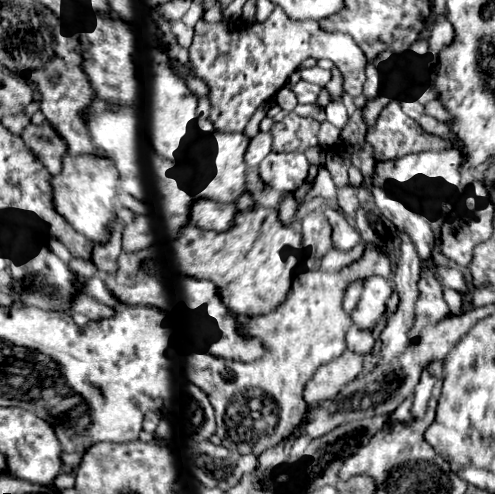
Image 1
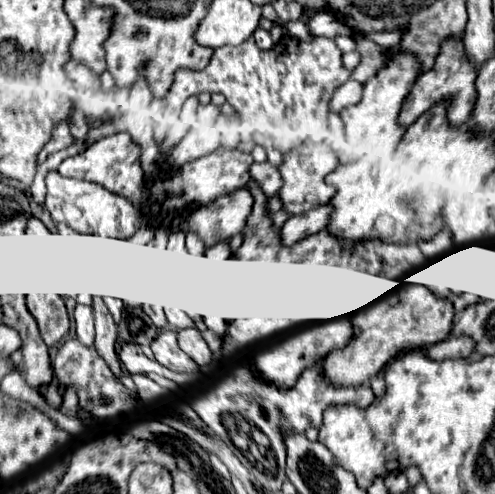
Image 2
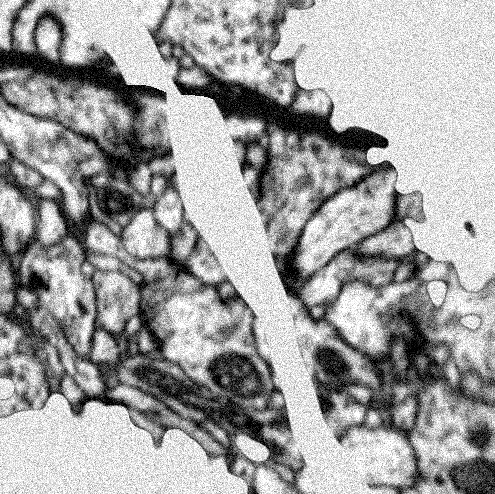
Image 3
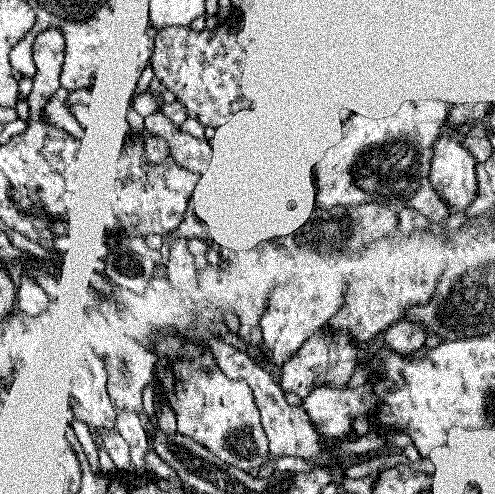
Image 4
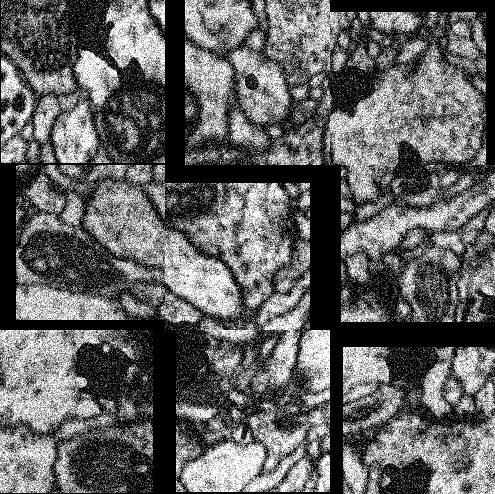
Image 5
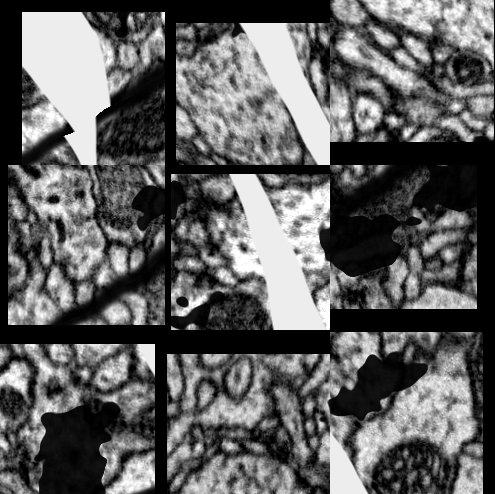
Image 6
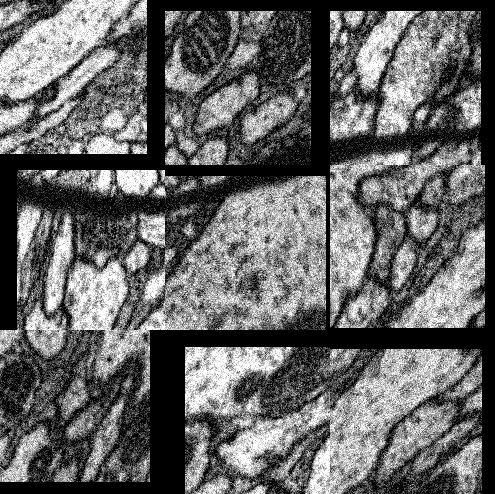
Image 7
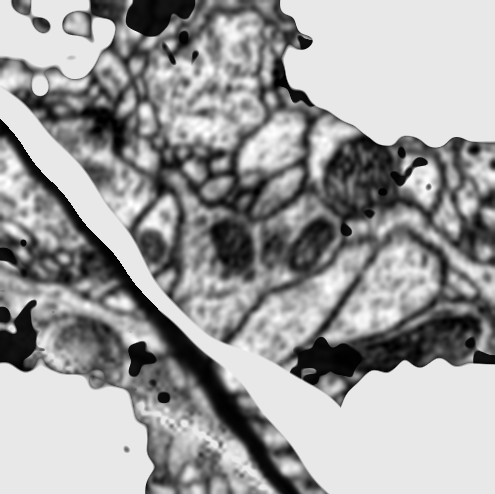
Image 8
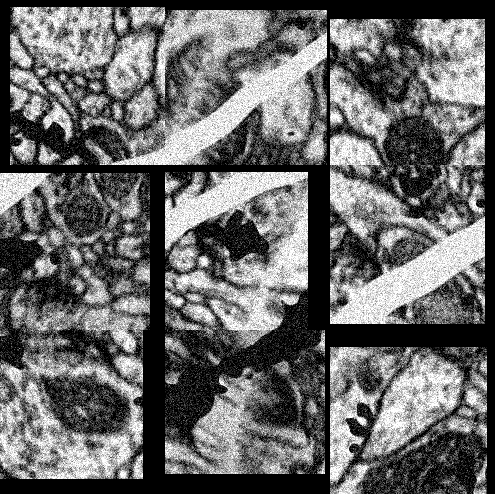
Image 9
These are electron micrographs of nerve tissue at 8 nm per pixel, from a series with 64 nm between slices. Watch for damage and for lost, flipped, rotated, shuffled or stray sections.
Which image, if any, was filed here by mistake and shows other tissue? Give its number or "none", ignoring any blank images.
7

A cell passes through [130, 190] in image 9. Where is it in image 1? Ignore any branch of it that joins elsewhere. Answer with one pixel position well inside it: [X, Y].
[372, 307]

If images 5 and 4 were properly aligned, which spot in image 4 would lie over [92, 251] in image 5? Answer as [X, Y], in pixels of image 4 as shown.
[450, 295]

